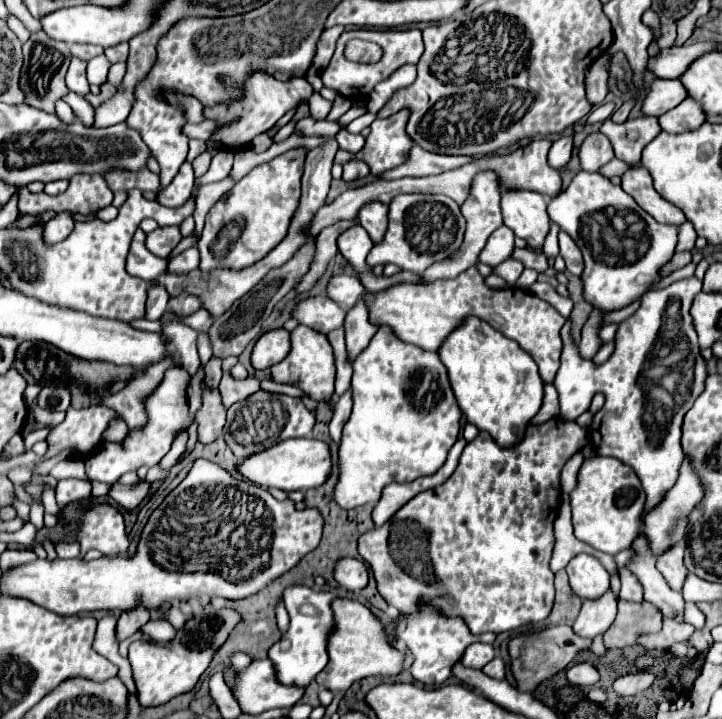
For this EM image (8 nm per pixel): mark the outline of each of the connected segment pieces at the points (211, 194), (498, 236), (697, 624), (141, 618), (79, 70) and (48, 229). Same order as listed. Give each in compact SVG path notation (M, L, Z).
M225 177L223 181L219 183L209 183L209 185L203 185L199 189L199 195L197 195L197 203L195 203L195 229L191 235L195 235L197 239L201 237L201 231L203 231L203 221L205 221L205 215L207 211L213 207L215 201L219 201L223 195L227 195L231 191L231 187L235 185L235 181L231 177Z
M505 225L499 227L499 231L495 231L495 235L491 235L487 245L479 253L479 261L487 263L491 267L497 267L505 259L509 259L511 251L513 251L513 239L515 239L515 235L511 229L507 229Z
M685 603L685 621L691 623L695 629L703 629L705 627L703 611L693 603Z
M139 609L139 611L129 611L129 613L123 613L117 621L117 629L115 629L115 637L117 641L125 641L127 637L131 637L133 633L141 631L141 627L149 621L149 613L145 609Z
M79 57L71 59L69 71L67 71L67 87L71 91L75 91L77 95L87 95L89 93L89 81L87 81L87 73L85 73L87 63Z
M61 211L61 213L57 213L53 219L49 219L45 223L43 237L45 237L47 243L57 243L57 241L65 239L73 231L73 225L75 225L73 213L71 211Z

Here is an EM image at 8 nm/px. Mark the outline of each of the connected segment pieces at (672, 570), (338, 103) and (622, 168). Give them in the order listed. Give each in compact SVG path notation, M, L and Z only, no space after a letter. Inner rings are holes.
M685 543L671 547L657 559L657 569L665 577L667 585L675 591L683 589L683 579L687 579L687 567L683 563L683 553L685 553Z
M337 95L337 99L333 101L333 109L331 109L331 113L327 115L327 119L329 119L329 121L339 119L339 115L343 115L349 107L351 107L351 101L345 99L345 97L341 97L341 95Z
M613 159L613 161L607 163L599 173L603 173L605 177L613 177L613 175L623 175L623 173L627 173L629 169L635 169L635 167L641 167L641 161L635 163L635 165L629 165L629 163L625 163L625 161L621 161L621 159Z

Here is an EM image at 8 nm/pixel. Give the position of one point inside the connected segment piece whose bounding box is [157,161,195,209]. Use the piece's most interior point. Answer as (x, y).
(174, 195)

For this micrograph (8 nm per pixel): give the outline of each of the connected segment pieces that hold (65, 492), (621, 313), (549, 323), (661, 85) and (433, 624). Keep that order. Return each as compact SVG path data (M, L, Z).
M63 479L57 483L55 497L57 497L59 507L65 507L67 503L77 501L77 499L91 497L91 483L81 481L81 479Z
M641 298L633 302L631 305L617 311L613 311L607 314L605 317L605 321L603 321L603 325L608 325L611 323L620 323L621 321L630 317L640 306Z
M475 265L455 279L441 279L431 285L397 283L385 291L365 295L365 301L373 323L389 325L399 339L419 345L427 351L439 351L443 339L447 339L447 335L451 335L451 331L455 331L465 317L475 315L489 323L493 329L501 331L505 337L517 341L535 359L539 375L545 383L553 383L557 375L559 355L563 347L559 331L565 323L561 313L525 289L489 289Z
M655 79L643 99L643 115L659 117L677 107L687 97L687 89L679 79Z
M423 607L419 613L407 617L407 629L403 633L395 633L411 651L411 655L415 657L413 661L413 677L423 683L423 685L441 685L451 677L451 667L455 665L455 661L461 659L463 649L475 641L483 641L483 643L493 643L495 641L495 633L487 632L483 635L473 635L467 625L461 619L445 619L443 615L435 613L431 607Z

